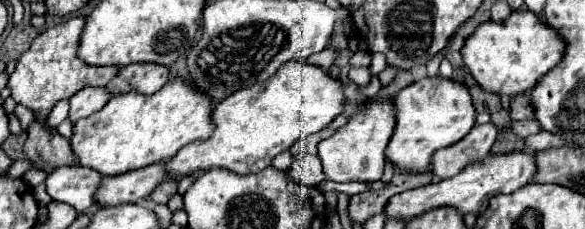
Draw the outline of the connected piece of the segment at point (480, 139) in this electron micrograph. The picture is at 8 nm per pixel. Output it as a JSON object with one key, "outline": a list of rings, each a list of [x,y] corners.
{"outline":[[[492,122],[474,126],[474,130],[470,130],[462,142],[442,148],[432,156],[432,172],[440,178],[456,176],[468,162],[480,162],[486,158],[496,142],[496,136],[498,128]]]}

